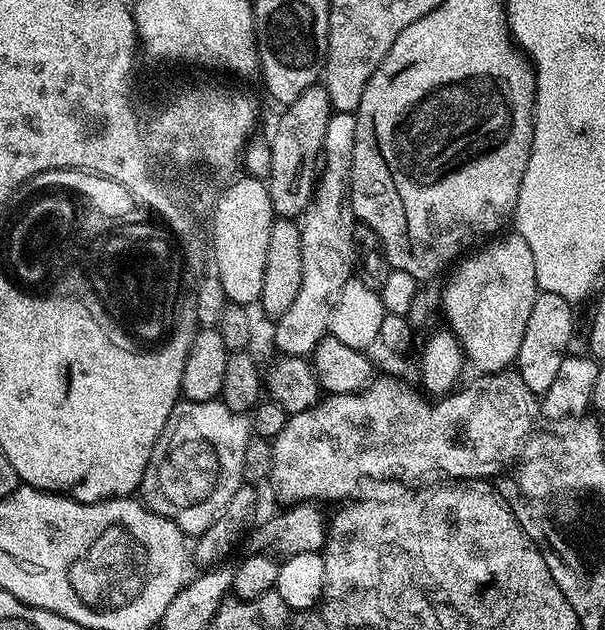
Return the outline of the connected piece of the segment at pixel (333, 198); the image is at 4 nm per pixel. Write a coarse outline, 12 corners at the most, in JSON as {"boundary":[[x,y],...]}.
{"boundary":[[353,112],[324,130],[326,162],[300,217],[300,294],[279,353],[309,357],[356,272]]}

